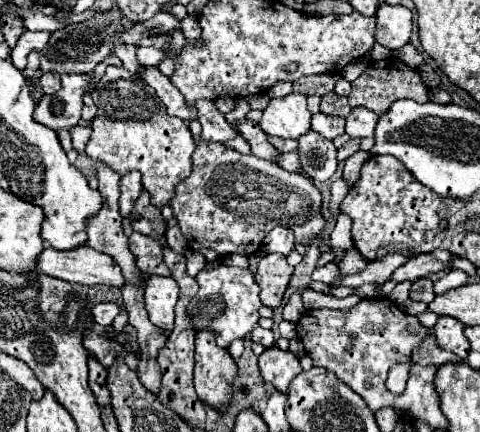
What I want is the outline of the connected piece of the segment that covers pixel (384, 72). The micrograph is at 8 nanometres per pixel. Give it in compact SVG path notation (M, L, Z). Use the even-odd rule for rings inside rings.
M391 56L391 58L379 60L379 62L371 62L367 66L367 70L353 82L353 90L349 94L349 104L351 104L351 108L363 106L363 108L381 116L389 110L389 106L395 100L401 100L401 98L411 98L415 102L427 102L429 100L427 88L419 76L419 70L409 68L407 64L403 64L401 60Z

